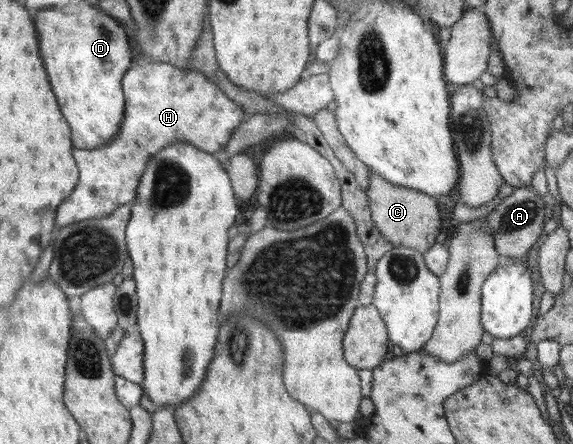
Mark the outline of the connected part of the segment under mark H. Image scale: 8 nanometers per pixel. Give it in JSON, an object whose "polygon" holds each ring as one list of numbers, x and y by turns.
{"polygon":[[135,62,122,77,125,100,123,121,119,133,100,148,73,148,73,157,78,167,79,177,75,189,57,209,55,223,59,227,71,225,86,219,108,216,119,206,133,203,141,176,146,172,152,155,165,149,170,143,187,142,197,149,214,154,223,150,231,139,233,131,246,119,244,109,229,99,220,87,208,81,201,72,193,69,181,70,169,64]]}

